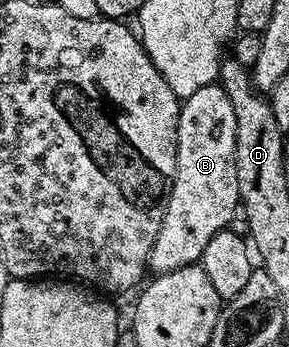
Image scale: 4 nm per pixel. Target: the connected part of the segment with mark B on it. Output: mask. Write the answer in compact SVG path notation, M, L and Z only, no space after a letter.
M219 83L199 87L199 91L184 98L180 106L181 114L177 116L177 166L173 186L169 192L159 235L155 235L155 243L149 252L148 268L154 274L175 271L184 265L200 262L203 247L207 247L207 243L211 241L211 235L215 235L220 229L230 228L229 220L239 213L241 192L235 171L235 107L231 107L227 91L223 91Z

